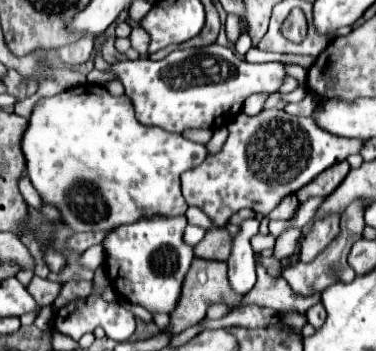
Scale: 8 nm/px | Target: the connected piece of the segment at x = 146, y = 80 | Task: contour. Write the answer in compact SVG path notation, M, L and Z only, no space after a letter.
M218 43L200 49L176 49L160 61L148 57L138 61L124 59L110 65L110 71L102 73L92 69L88 73L88 81L96 85L118 79L134 105L136 119L146 127L160 127L170 133L182 133L184 129L218 129L240 113L248 95L276 93L284 77L286 73L280 63L254 65Z

